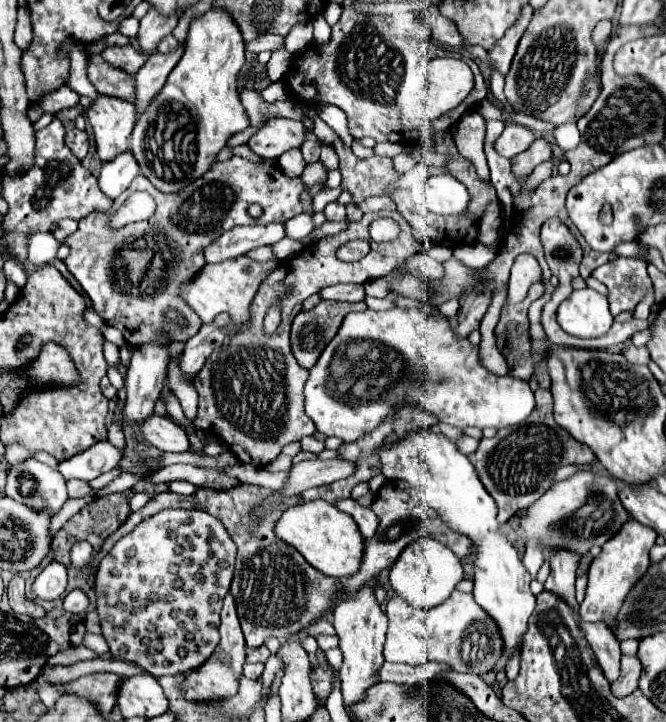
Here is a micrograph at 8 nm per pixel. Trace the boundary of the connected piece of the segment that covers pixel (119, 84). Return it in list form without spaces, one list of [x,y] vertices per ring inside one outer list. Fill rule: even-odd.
[[[90,56],[88,76],[100,94],[128,100],[128,102],[136,104],[136,100],[134,100],[134,94],[136,94],[134,92],[134,88],[136,88],[134,76],[130,76],[128,72],[124,72],[120,68],[114,68],[102,56]]]

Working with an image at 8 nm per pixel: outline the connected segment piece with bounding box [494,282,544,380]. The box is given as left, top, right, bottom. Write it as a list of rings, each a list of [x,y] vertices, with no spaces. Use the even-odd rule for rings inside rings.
[[[544,284],[530,286],[528,296],[520,304],[504,304],[500,320],[496,324],[496,346],[504,354],[510,368],[510,376],[528,380],[534,372],[530,357],[530,334],[528,334],[528,306],[544,294]]]

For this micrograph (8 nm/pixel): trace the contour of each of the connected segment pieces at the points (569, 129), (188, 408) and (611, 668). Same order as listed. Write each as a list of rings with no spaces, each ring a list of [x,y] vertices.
[[[576,122],[556,126],[554,132],[552,132],[552,136],[554,136],[554,142],[558,144],[560,150],[572,150],[580,142],[580,132],[576,128]]]
[[[178,384],[178,386],[172,386],[172,390],[174,390],[174,394],[178,396],[178,400],[180,400],[180,404],[182,404],[184,416],[186,416],[190,422],[194,422],[196,410],[198,410],[198,392],[196,392],[196,388],[190,386],[190,384],[188,384],[188,386]]]
[[[580,620],[580,628],[586,634],[586,640],[590,640],[590,646],[594,650],[596,662],[602,668],[602,674],[608,682],[618,680],[620,676],[620,644],[614,642],[612,632],[606,628],[604,622],[586,624]]]

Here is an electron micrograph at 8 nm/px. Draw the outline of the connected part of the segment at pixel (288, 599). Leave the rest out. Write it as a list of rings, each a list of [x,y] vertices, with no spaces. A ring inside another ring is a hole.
[[[238,484],[238,486],[230,488],[230,490],[198,488],[196,494],[192,494],[192,496],[178,496],[178,494],[172,494],[172,492],[156,494],[142,510],[130,514],[130,518],[112,536],[108,536],[104,540],[102,550],[94,556],[90,566],[96,568],[98,562],[116,544],[118,538],[126,536],[142,520],[146,520],[146,518],[162,512],[162,510],[168,510],[168,508],[204,510],[204,512],[216,516],[226,526],[230,538],[238,546],[238,558],[236,558],[236,570],[234,570],[230,594],[234,596],[234,602],[236,602],[236,612],[238,612],[240,626],[242,626],[242,632],[244,632],[244,638],[246,638],[246,646],[248,648],[258,648],[270,636],[274,636],[278,640],[284,640],[286,636],[300,632],[302,628],[310,626],[314,620],[320,620],[326,612],[330,612],[332,600],[338,600],[342,596],[342,592],[344,592],[344,588],[336,580],[330,580],[330,576],[322,576],[322,572],[318,572],[316,568],[310,568],[310,564],[306,564],[304,556],[298,550],[286,546],[274,534],[274,526],[276,526],[278,518],[282,516],[282,512],[286,508],[294,506],[294,504],[300,504],[298,496],[280,502],[274,508],[274,514],[266,514],[266,516],[260,518],[262,520],[260,524],[252,520],[252,516],[250,516],[252,510],[256,510],[258,504],[262,504],[272,492],[274,490],[262,488],[262,486]],[[260,566],[266,568],[264,576],[260,576]]]

